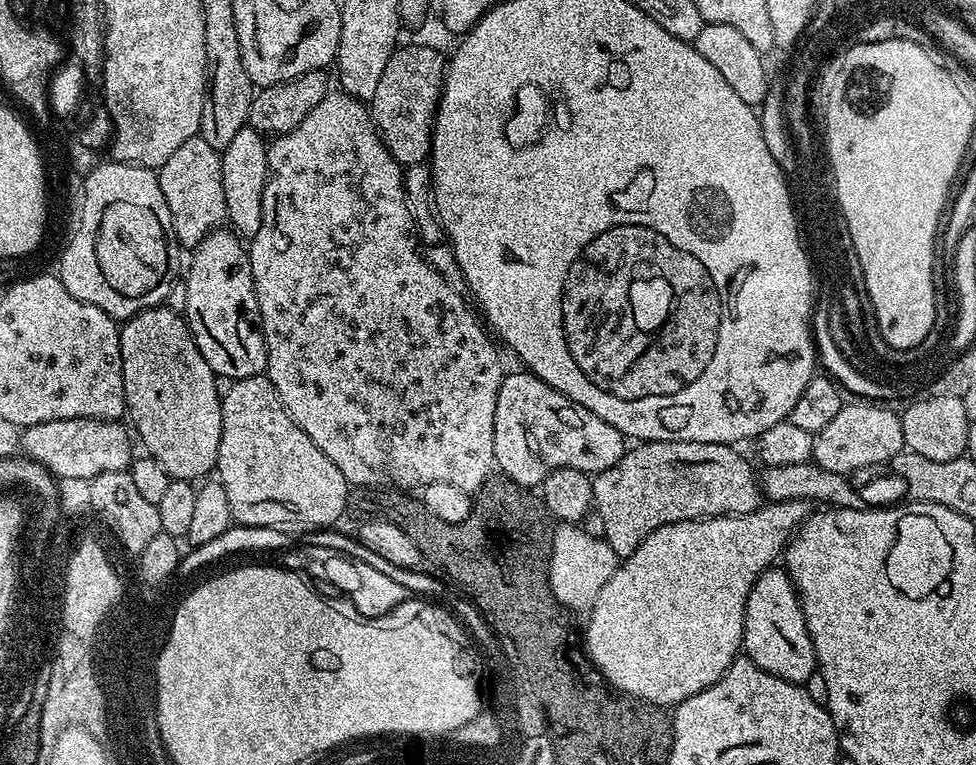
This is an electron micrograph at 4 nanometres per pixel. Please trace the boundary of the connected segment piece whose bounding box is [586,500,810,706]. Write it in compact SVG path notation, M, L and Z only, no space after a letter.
M778 500L765 503L763 506L755 508L750 514L706 516L703 520L683 520L666 526L658 526L658 530L654 530L640 543L638 550L634 550L634 554L623 557L619 561L610 582L606 582L606 586L602 586L602 594L598 594L598 598L587 613L586 637L591 641L590 658L596 671L608 681L615 691L625 696L634 696L638 700L645 700L647 704L661 706L681 704L686 698L714 686L714 682L721 680L725 670L741 655L744 643L746 602L750 598L750 590L754 586L754 582L758 582L758 578L777 563L782 550L787 548L788 541L792 539L796 529L808 519L809 515L810 508L805 501Z

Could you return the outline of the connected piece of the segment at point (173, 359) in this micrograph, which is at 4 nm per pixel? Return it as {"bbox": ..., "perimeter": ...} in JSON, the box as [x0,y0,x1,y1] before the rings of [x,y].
{"bbox":[119,306,222,482],"perimeter":[[[161,306],[131,316],[119,325],[119,329],[126,416],[132,419],[131,427],[134,432],[136,427],[144,443],[143,451],[157,460],[172,480],[196,482],[207,477],[216,467],[218,446],[222,438],[222,392],[216,389],[218,377],[210,370],[206,358],[202,358],[192,331],[188,328],[187,319],[181,313]]]}

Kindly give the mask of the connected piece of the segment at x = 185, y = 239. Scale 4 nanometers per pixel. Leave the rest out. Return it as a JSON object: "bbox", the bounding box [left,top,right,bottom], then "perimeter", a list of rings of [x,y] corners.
{"bbox":[158,135,227,249],"perimeter":[[[197,135],[186,138],[186,142],[182,142],[182,146],[178,146],[178,150],[174,150],[158,170],[162,198],[166,198],[166,206],[170,206],[172,229],[181,249],[195,249],[209,232],[216,231],[227,221],[220,158],[221,153]]]}

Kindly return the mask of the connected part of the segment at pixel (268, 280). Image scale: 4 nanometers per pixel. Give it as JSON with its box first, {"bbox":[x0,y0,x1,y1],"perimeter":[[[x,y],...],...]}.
{"bbox":[248,90,506,494],"perimeter":[[[343,90],[329,91],[328,96],[322,98],[322,102],[318,102],[318,106],[314,106],[314,110],[310,110],[310,114],[306,114],[306,118],[302,118],[302,122],[298,122],[298,126],[294,126],[294,130],[281,132],[273,140],[276,141],[271,141],[268,144],[268,181],[262,194],[262,226],[258,226],[258,234],[250,242],[248,257],[250,258],[250,270],[252,271],[252,281],[256,291],[256,301],[260,311],[260,327],[264,333],[264,344],[268,347],[266,375],[274,386],[278,398],[283,402],[284,408],[290,414],[290,418],[308,435],[310,442],[314,442],[314,446],[318,446],[318,450],[322,450],[322,454],[326,454],[326,458],[330,458],[330,462],[334,462],[334,466],[338,466],[338,470],[342,470],[342,474],[348,480],[349,485],[363,486],[368,490],[422,490],[427,484],[450,482],[450,486],[458,486],[458,490],[463,492],[469,494],[479,492],[481,486],[487,482],[489,476],[493,475],[496,468],[496,455],[494,454],[494,406],[498,402],[498,390],[500,389],[500,383],[504,381],[506,368],[500,365],[500,356],[496,353],[495,346],[492,345],[493,337],[489,335],[481,321],[481,325],[476,321],[477,313],[475,311],[472,313],[468,309],[469,301],[467,299],[464,301],[460,297],[461,293],[457,289],[451,288],[446,282],[446,278],[442,278],[442,274],[438,274],[438,270],[431,268],[428,261],[424,259],[422,244],[416,241],[418,225],[412,221],[412,215],[404,197],[404,173],[402,166],[390,154],[390,150],[384,145],[379,132],[376,131],[376,123],[372,121],[369,105],[363,100],[346,94]]]}

